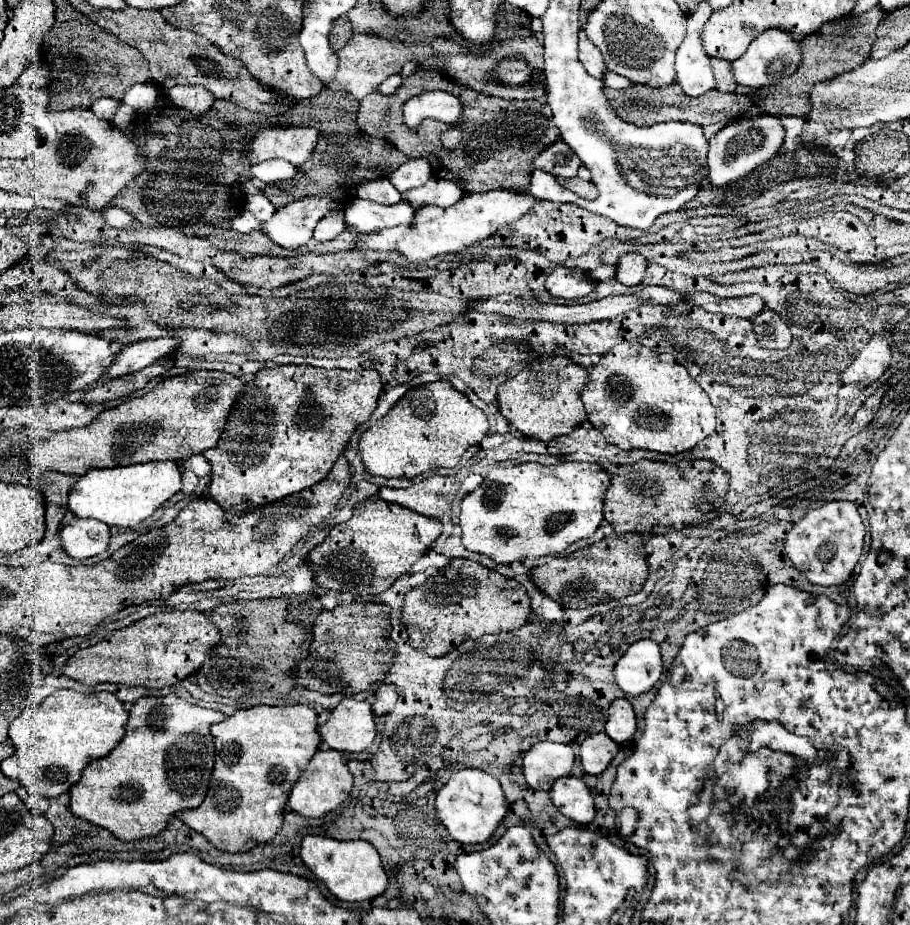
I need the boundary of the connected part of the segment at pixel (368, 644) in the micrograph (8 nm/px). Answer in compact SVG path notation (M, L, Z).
M352 603L338 605L330 611L322 611L312 625L310 653L298 665L296 685L302 685L324 695L336 693L336 685L342 693L360 693L370 685L384 681L392 659L394 641L390 641L390 607L380 603Z

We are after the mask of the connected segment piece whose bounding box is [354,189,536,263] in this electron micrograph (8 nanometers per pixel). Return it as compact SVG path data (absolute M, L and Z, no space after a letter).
M488 191L488 193L472 193L464 195L458 203L450 207L438 207L438 205L426 205L420 207L414 213L414 219L410 225L398 225L390 229L380 229L368 235L360 235L362 241L356 243L354 249L378 249L378 251L398 251L408 261L420 263L428 261L442 253L454 253L462 247L468 247L476 241L488 239L494 235L500 227L518 221L532 205L534 197L530 193L516 193L516 191Z

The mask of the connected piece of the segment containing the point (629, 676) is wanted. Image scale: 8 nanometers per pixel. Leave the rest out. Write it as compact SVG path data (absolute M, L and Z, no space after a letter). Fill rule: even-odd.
M640 639L628 647L614 667L618 687L630 695L642 695L654 687L664 671L660 645L652 639Z

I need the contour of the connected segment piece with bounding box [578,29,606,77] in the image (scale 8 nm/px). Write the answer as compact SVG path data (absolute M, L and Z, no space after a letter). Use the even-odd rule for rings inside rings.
M580 29L580 51L578 51L578 59L584 65L584 69L594 75L594 77L602 77L606 71L604 59L600 55L600 51L594 47L594 43L586 37L586 33Z

